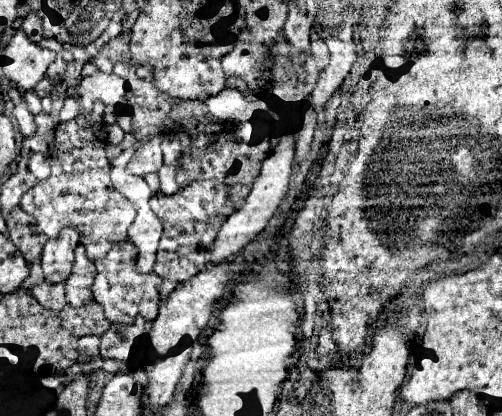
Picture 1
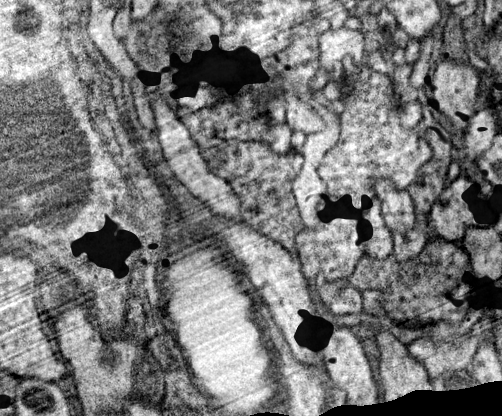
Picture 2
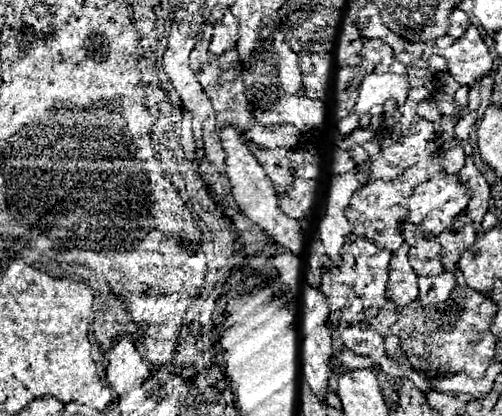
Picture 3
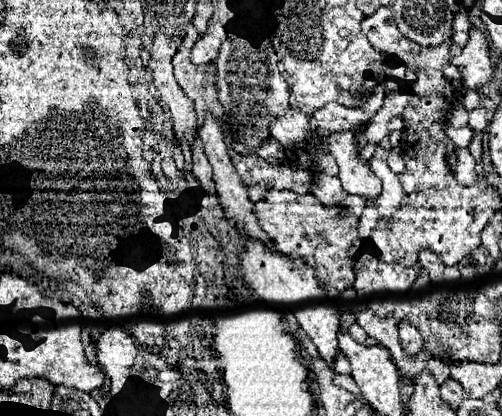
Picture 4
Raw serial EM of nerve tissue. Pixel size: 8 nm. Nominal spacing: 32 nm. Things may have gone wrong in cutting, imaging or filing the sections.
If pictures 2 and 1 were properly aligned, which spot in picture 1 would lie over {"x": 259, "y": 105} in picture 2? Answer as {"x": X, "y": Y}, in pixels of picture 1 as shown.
{"x": 189, "y": 145}

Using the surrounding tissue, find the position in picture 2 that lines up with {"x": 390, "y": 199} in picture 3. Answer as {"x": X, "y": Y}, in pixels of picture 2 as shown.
{"x": 359, "y": 155}

